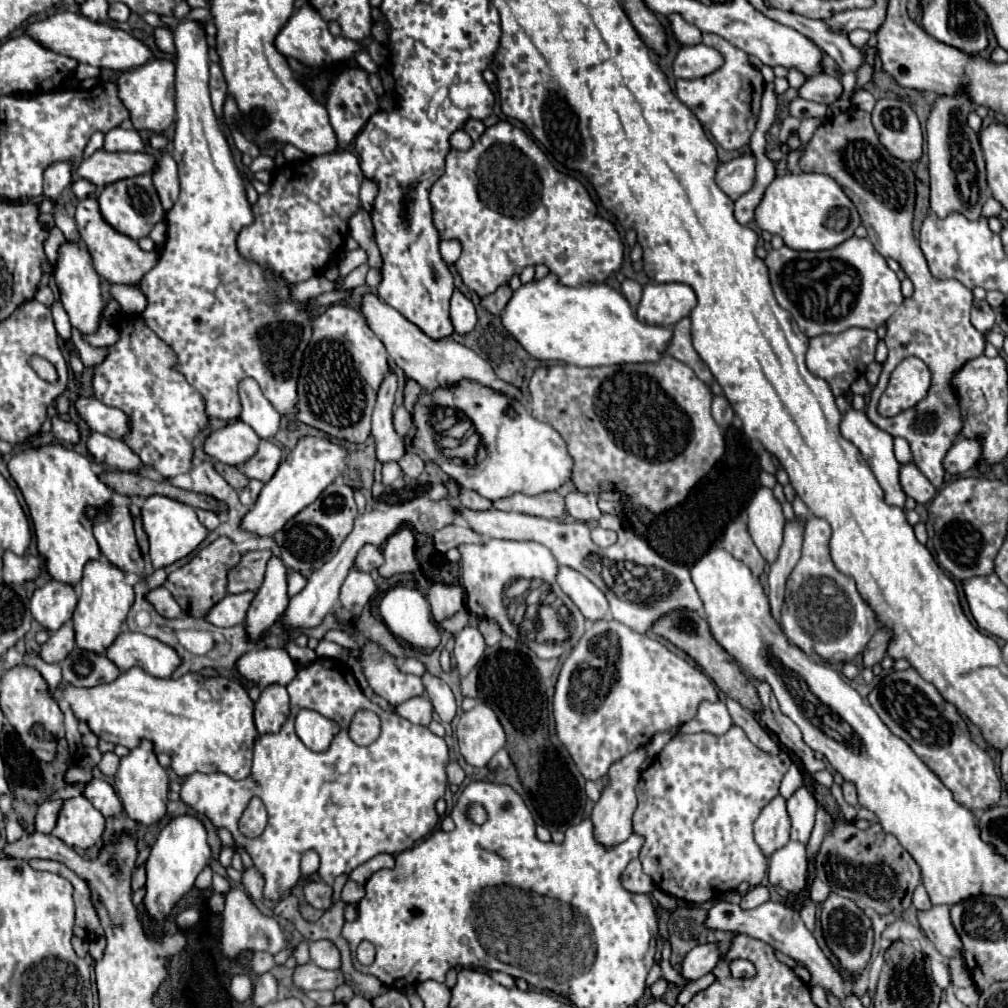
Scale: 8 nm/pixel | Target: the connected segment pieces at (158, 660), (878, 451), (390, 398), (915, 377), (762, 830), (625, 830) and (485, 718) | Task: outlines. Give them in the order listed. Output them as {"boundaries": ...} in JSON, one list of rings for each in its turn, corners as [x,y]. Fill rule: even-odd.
{"boundaries":[[[[138,632],[118,634],[118,638],[108,646],[106,658],[118,664],[122,672],[140,666],[156,678],[170,678],[170,674],[180,666],[180,656],[174,648]]],[[[850,408],[848,412],[844,412],[842,416],[842,422],[840,422],[840,432],[844,438],[848,438],[854,446],[858,446],[858,450],[862,452],[864,460],[868,462],[870,470],[874,472],[876,480],[880,482],[880,486],[884,488],[886,492],[886,502],[890,502],[892,506],[898,506],[898,508],[904,508],[906,501],[906,494],[902,492],[900,484],[898,484],[898,460],[894,458],[894,450],[892,450],[892,436],[884,430],[880,430],[874,422],[868,420],[866,412],[862,410],[854,410]]],[[[390,368],[388,376],[384,378],[378,390],[376,408],[372,414],[372,436],[376,438],[376,458],[382,464],[400,460],[404,456],[402,436],[398,436],[392,426],[392,406],[394,406],[396,386],[398,386],[398,376],[394,368]]],[[[914,356],[904,358],[890,376],[890,384],[884,390],[878,412],[882,416],[896,416],[902,410],[920,402],[930,386],[930,370],[926,364]]],[[[780,794],[762,808],[754,822],[754,838],[766,856],[790,840],[790,816],[786,812],[786,800]]],[[[640,746],[634,752],[630,752],[628,756],[620,758],[618,762],[614,762],[608,770],[608,784],[602,790],[600,800],[594,804],[592,810],[592,820],[594,820],[594,828],[596,828],[596,836],[598,842],[610,846],[610,844],[620,844],[622,840],[626,840],[626,836],[630,836],[632,832],[632,816],[634,816],[634,808],[636,808],[636,792],[634,792],[634,784],[638,784],[638,776],[640,776],[640,766],[644,764],[644,760],[648,758],[646,748]]],[[[480,702],[472,710],[462,712],[458,722],[458,746],[468,764],[478,768],[486,766],[504,744],[504,728],[488,704]]]]}

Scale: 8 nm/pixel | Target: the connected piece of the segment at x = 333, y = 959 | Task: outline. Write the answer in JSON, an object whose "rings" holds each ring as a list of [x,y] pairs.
{"rings":[[[330,940],[310,942],[310,960],[326,970],[340,968],[340,950]]]}

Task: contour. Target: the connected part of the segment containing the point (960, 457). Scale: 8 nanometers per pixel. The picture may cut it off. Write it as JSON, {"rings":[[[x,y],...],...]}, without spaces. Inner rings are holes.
{"rings":[[[958,438],[944,458],[948,474],[962,474],[976,466],[982,456],[982,438]]]}

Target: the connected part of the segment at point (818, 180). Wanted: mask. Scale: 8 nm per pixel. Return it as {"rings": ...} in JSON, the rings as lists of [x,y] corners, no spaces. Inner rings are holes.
{"rings":[[[784,174],[784,176],[778,176],[766,188],[760,206],[756,208],[756,224],[760,230],[782,236],[782,240],[788,248],[820,252],[820,250],[836,248],[844,240],[852,238],[854,230],[860,226],[860,214],[858,214],[856,206],[852,204],[852,200],[842,192],[842,188],[830,176],[824,176],[824,174]]]}

